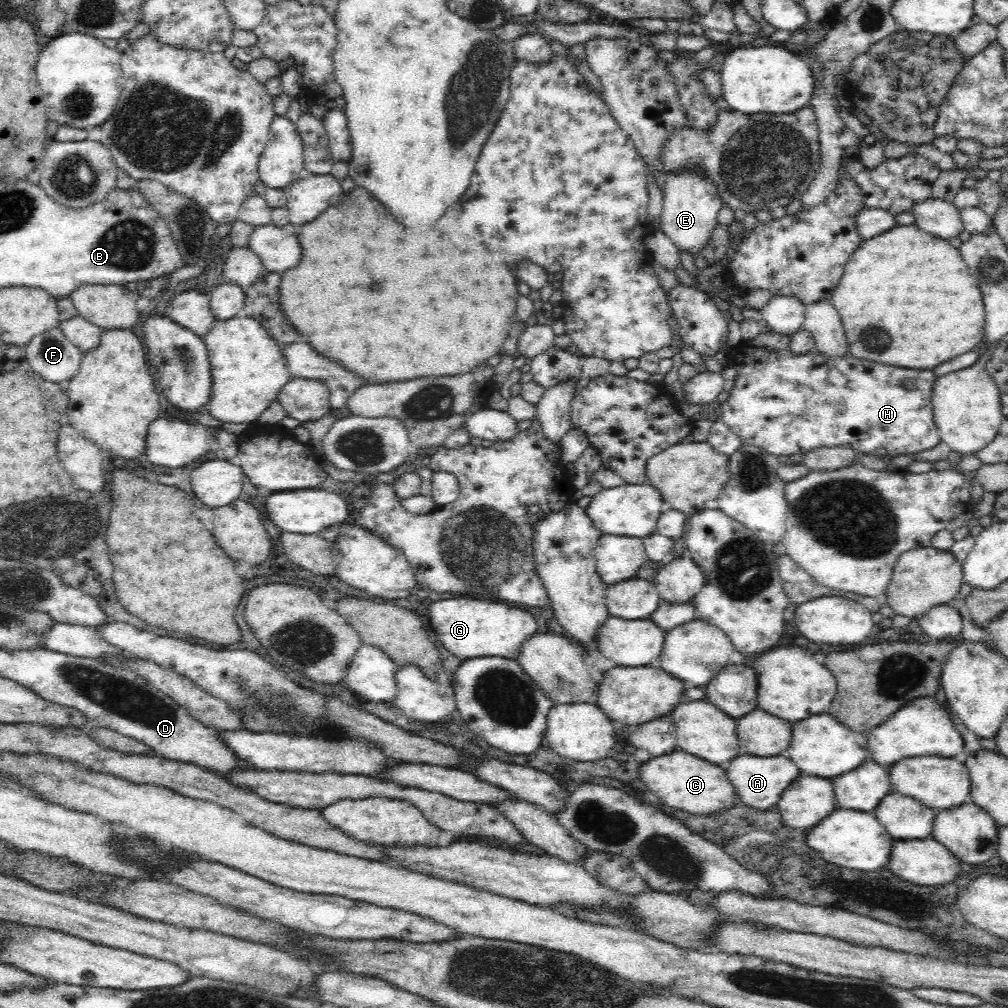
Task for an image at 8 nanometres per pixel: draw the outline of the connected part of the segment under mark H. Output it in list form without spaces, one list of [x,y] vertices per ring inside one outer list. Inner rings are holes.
[[[760,333],[752,340],[743,341],[736,347],[727,348],[725,350],[730,364],[736,366],[738,376],[736,376],[735,385],[730,390],[730,397],[726,402],[722,403],[718,413],[720,418],[728,425],[728,428],[741,438],[743,444],[757,446],[777,457],[805,453],[820,446],[838,446],[856,450],[861,454],[862,458],[868,456],[882,458],[886,454],[889,454],[891,457],[900,456],[900,454],[915,455],[916,453],[930,450],[941,443],[939,428],[935,425],[932,416],[931,396],[934,380],[936,380],[937,376],[934,375],[931,370],[912,370],[904,367],[890,366],[867,361],[866,359],[858,359],[849,354],[842,358],[826,359],[826,357],[820,355],[816,349],[812,349],[810,352],[803,355],[794,355],[794,353],[790,353],[790,349],[788,349],[788,342],[790,342],[789,335],[780,333]]]

